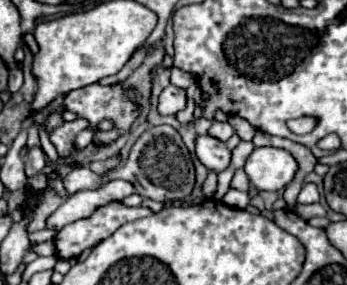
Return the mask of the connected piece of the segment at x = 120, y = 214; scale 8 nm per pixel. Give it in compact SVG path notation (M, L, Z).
M118 201L96 209L96 213L84 221L76 221L58 231L54 245L60 259L78 257L84 249L94 247L102 239L110 237L118 227L136 219L148 217L152 211L146 207L126 207Z

